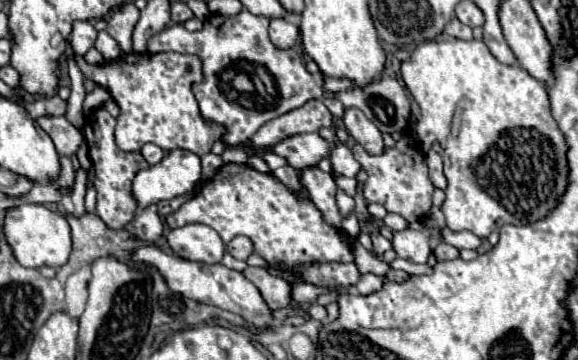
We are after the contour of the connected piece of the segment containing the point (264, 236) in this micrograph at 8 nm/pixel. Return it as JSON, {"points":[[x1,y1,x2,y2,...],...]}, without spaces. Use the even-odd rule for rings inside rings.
{"points":[[223,164,217,174,203,184,203,188,185,202,177,212,167,216,169,228,201,222,211,226,223,242,243,234,253,240,255,252,269,260,269,264,283,264,295,268,315,262,351,262,353,250,347,236,327,224,323,214,313,204,307,190,293,194,287,186,281,186,271,174,257,172,249,164]]}

